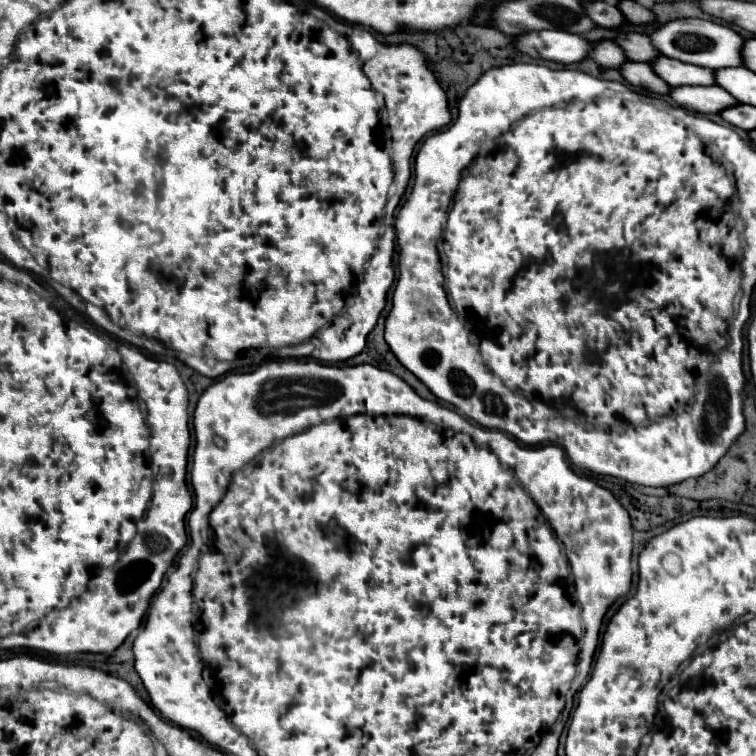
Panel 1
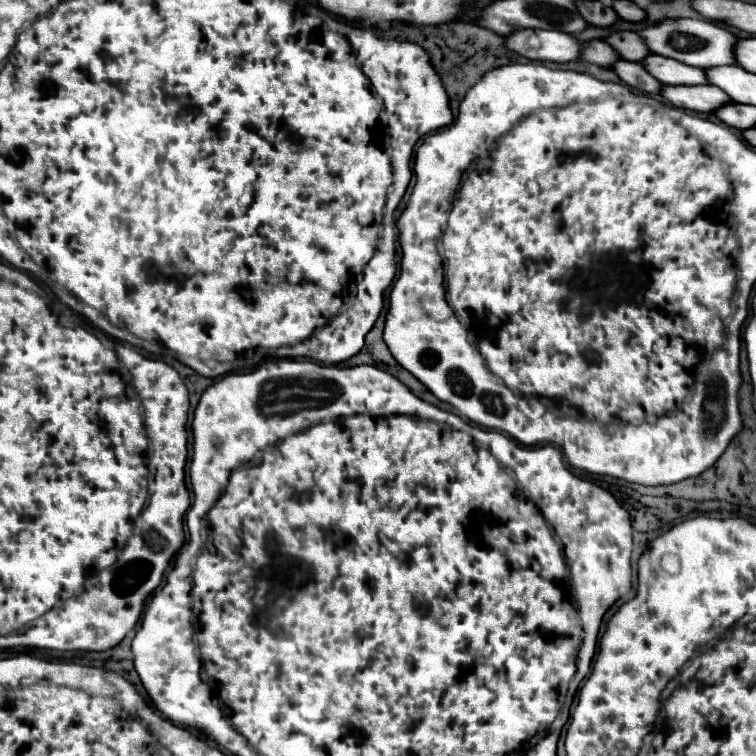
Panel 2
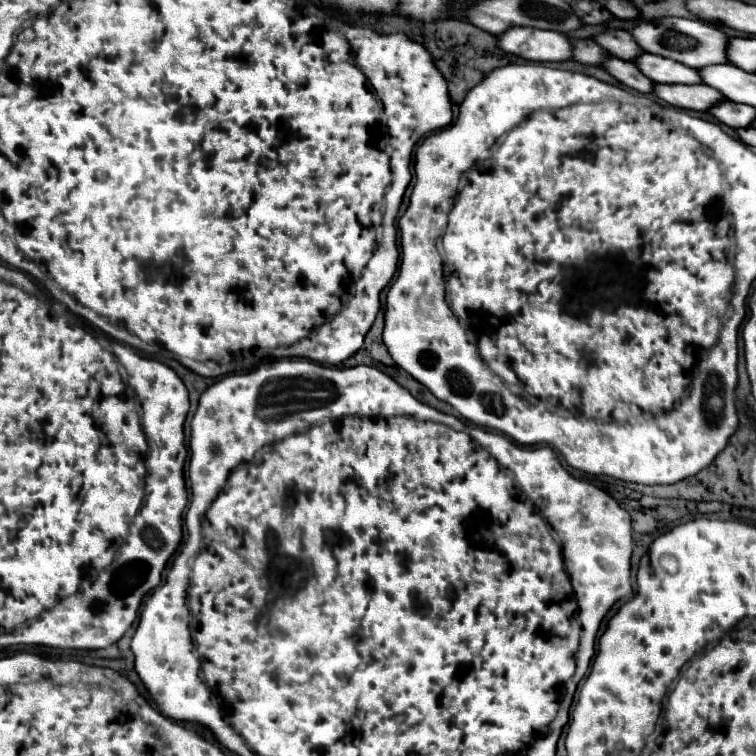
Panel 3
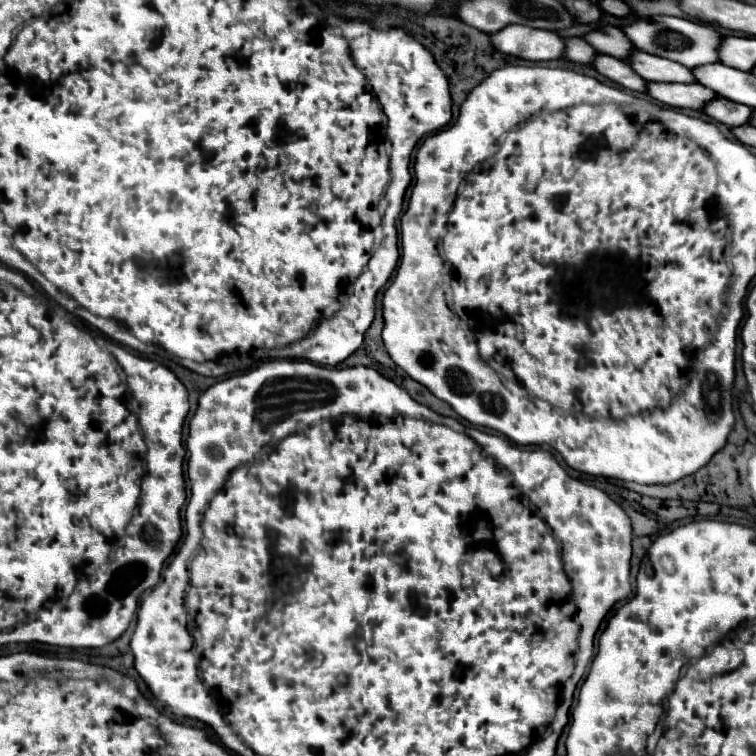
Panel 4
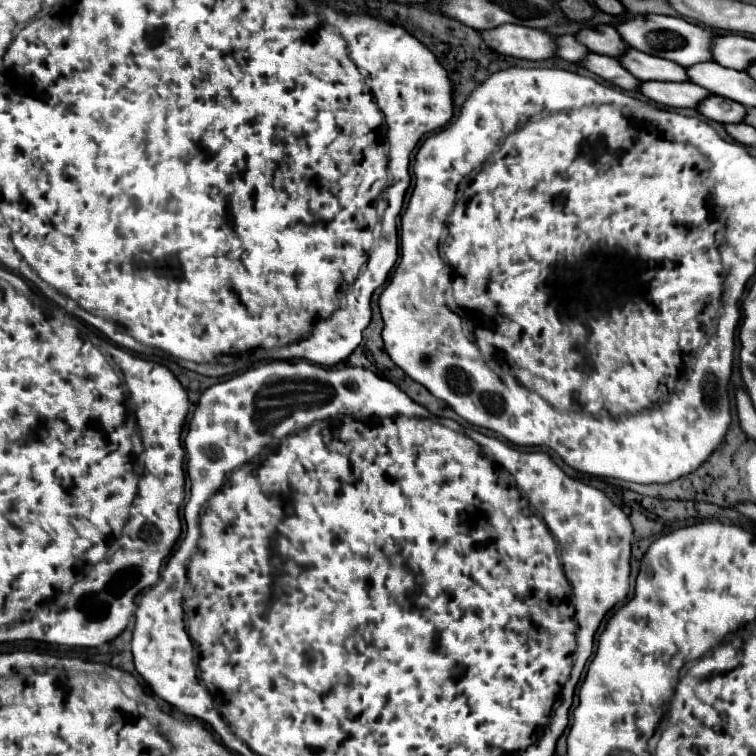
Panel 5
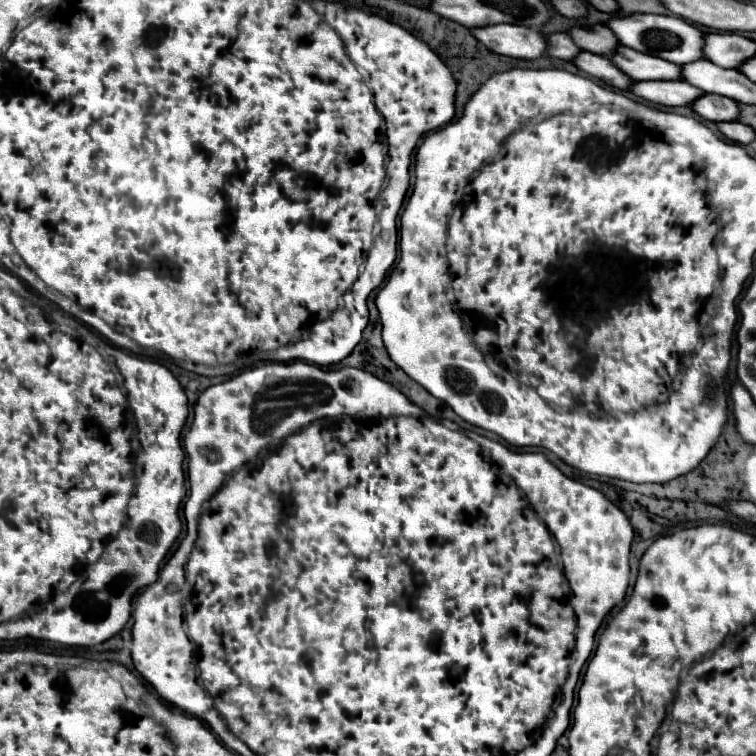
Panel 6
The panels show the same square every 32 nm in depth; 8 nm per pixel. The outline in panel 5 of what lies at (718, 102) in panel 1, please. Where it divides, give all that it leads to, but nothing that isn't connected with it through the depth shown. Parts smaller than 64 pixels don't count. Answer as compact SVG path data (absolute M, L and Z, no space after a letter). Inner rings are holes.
M644 82L640 92L646 98L672 108L696 108L710 96L710 92L692 82Z

